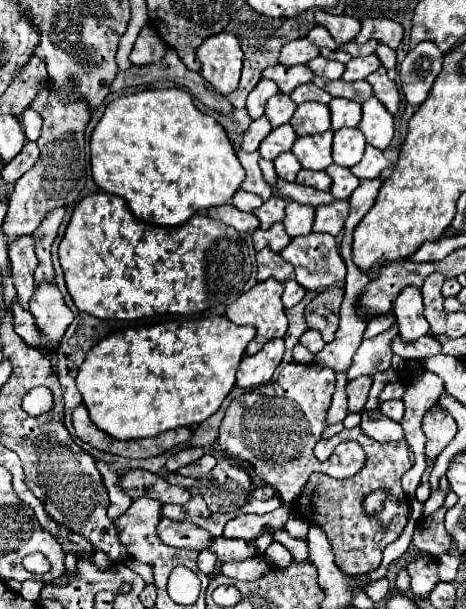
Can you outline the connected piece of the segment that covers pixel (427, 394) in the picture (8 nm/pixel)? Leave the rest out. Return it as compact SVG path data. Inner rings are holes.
M404 384L404 396L402 402L406 406L404 418L400 420L400 426L406 432L406 442L410 444L410 450L414 452L414 466L402 476L404 492L412 498L412 494L418 488L420 476L426 469L425 445L426 436L420 426L422 416L438 402L438 396L444 388L438 384Z

